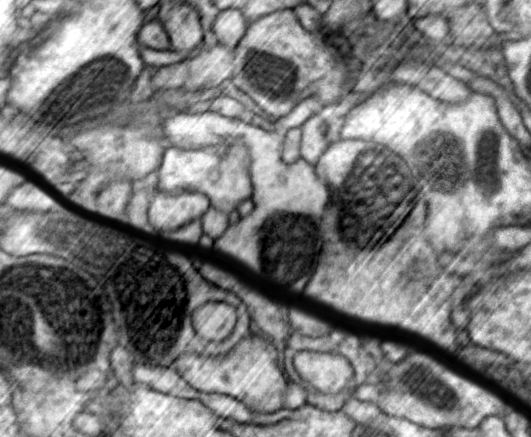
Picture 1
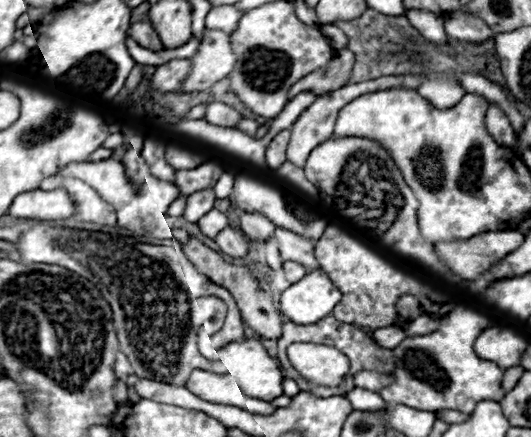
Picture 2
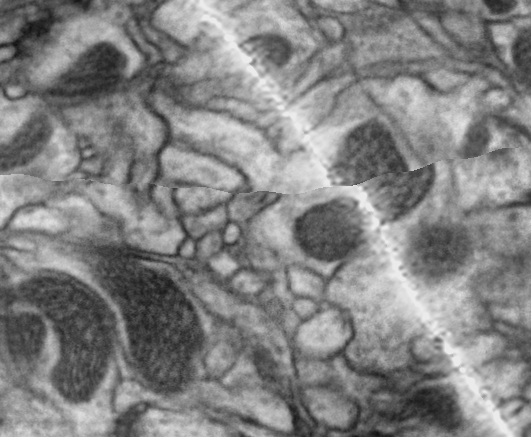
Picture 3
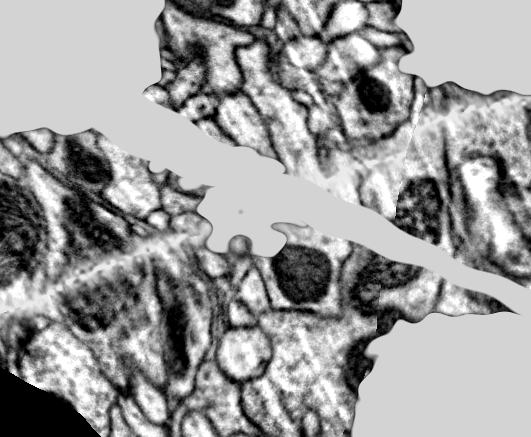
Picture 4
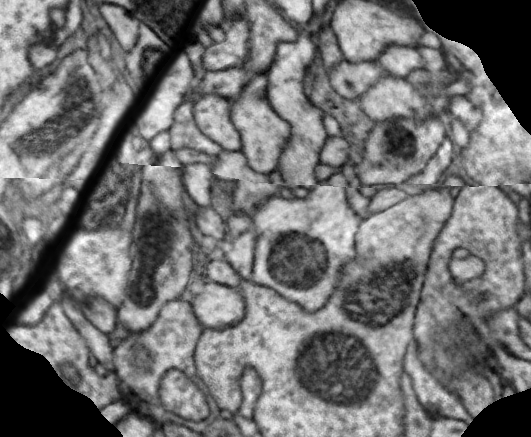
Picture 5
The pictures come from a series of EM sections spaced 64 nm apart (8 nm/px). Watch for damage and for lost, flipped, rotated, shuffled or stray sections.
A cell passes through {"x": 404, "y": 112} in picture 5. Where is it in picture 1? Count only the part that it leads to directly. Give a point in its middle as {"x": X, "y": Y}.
{"x": 208, "y": 69}

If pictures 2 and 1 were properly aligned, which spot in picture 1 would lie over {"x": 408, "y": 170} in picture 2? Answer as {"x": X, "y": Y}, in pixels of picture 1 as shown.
{"x": 421, "y": 162}

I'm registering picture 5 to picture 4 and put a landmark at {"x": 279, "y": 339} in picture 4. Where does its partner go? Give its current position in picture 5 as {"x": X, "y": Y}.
{"x": 250, "y": 309}

